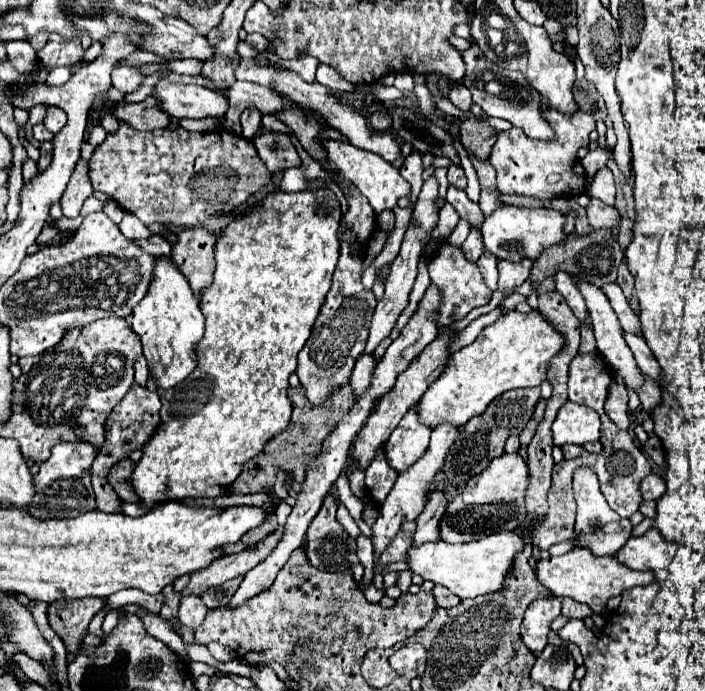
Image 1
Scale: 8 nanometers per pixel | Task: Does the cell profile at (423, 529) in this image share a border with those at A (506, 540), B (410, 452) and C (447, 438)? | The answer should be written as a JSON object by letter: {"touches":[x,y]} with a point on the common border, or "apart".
{"A":{"touches":[426,541]},"B":"apart","C":{"touches":[421,512]}}

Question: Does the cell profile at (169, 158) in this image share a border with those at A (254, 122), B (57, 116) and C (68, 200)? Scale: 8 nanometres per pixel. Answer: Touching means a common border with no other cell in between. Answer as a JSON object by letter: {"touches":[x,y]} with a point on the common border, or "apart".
{"A":{"touches":[245,138]},"B":"apart","C":{"touches":[89,177]}}

